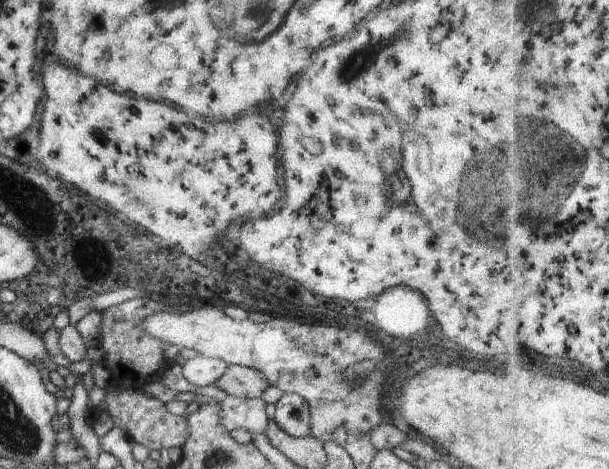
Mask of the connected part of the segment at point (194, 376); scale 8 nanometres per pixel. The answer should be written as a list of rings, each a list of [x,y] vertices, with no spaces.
[[[197,355],[186,361],[182,374],[190,384],[208,386],[220,380],[228,367],[223,360]]]

